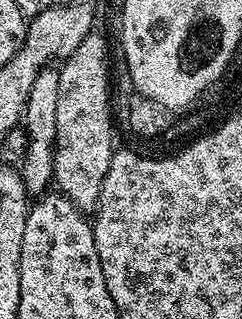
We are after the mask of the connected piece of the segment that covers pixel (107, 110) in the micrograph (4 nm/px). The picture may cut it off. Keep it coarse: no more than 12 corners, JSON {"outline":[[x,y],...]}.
{"outline":[[108,43],[59,68],[52,178],[95,212],[110,169]]}

